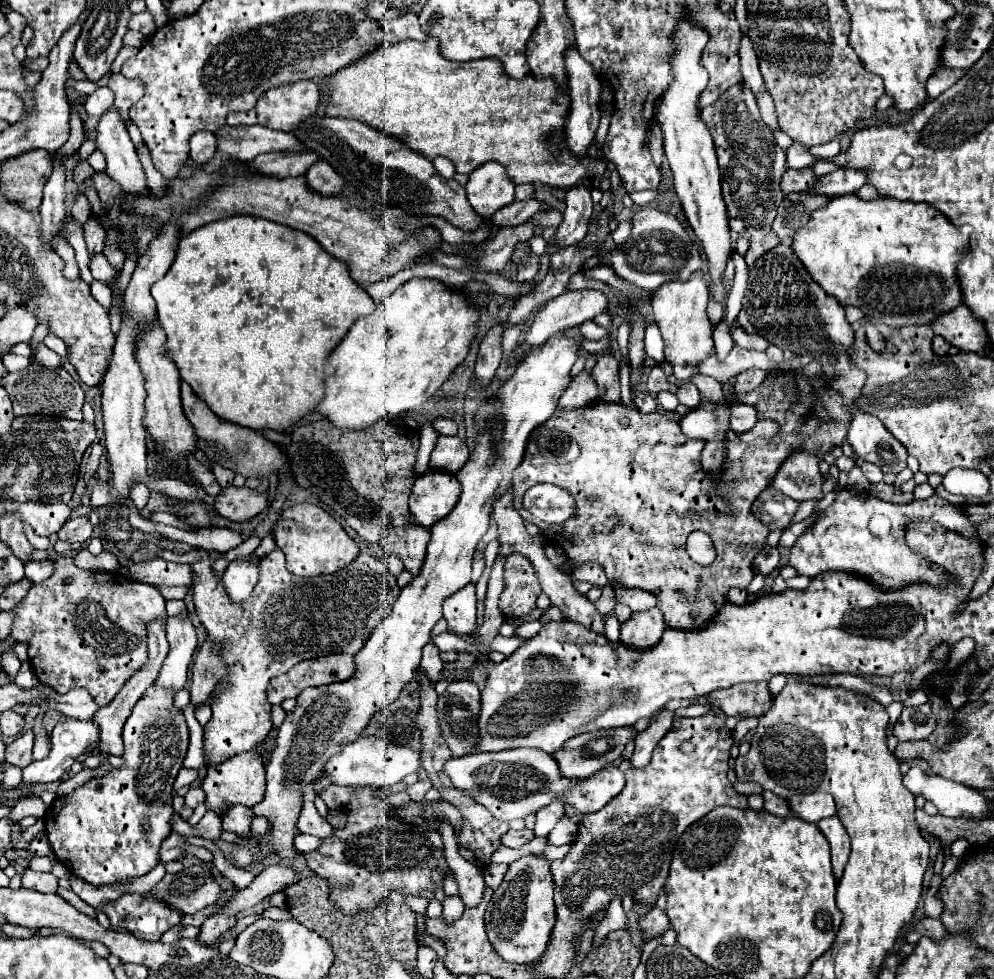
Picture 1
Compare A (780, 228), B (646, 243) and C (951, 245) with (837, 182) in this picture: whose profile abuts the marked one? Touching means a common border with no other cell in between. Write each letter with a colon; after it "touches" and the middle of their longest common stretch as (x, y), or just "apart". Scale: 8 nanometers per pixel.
A: touches (817, 194)
B: apart
C: touches (842, 194)

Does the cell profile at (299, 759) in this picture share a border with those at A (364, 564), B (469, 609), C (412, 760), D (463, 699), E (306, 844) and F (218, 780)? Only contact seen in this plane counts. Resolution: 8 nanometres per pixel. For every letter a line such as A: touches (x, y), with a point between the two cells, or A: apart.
A: touches (379, 623)
B: touches (450, 595)
C: touches (340, 753)
D: apart
E: touches (294, 843)
F: touches (265, 788)

